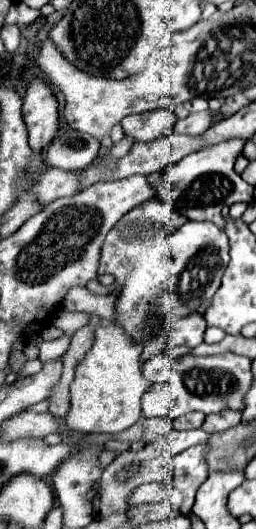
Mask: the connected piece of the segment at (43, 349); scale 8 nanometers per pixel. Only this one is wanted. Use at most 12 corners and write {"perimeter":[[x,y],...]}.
{"perimeter":[[34,337],[32,343],[40,347],[40,361],[58,359],[66,353],[70,337],[42,341]]}

